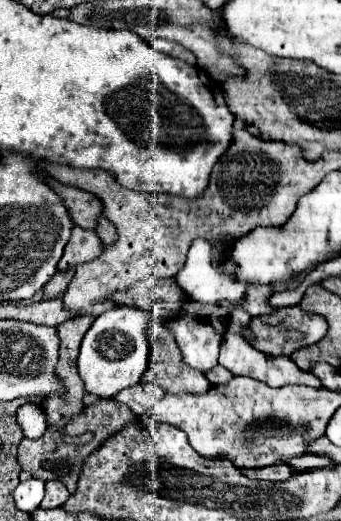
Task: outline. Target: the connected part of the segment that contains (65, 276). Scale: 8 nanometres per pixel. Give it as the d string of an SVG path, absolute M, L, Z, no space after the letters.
M58 271L58 273L50 279L50 283L46 283L46 287L44 287L44 299L50 301L50 299L60 297L60 295L66 291L66 287L70 285L72 275L74 275L74 271Z

